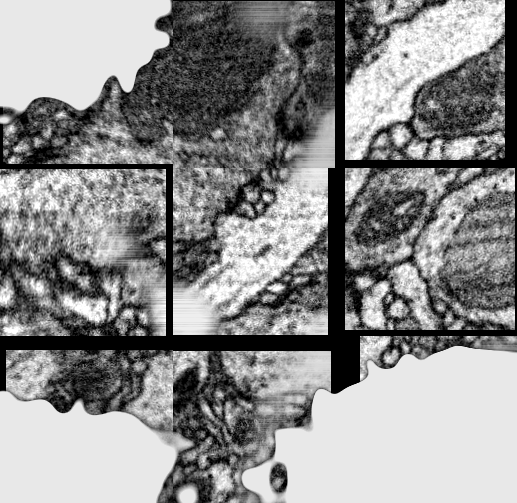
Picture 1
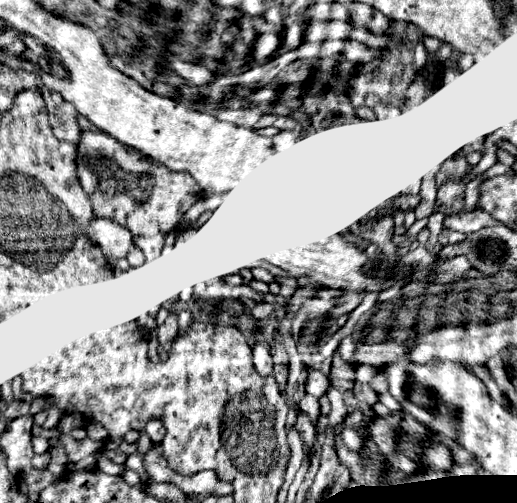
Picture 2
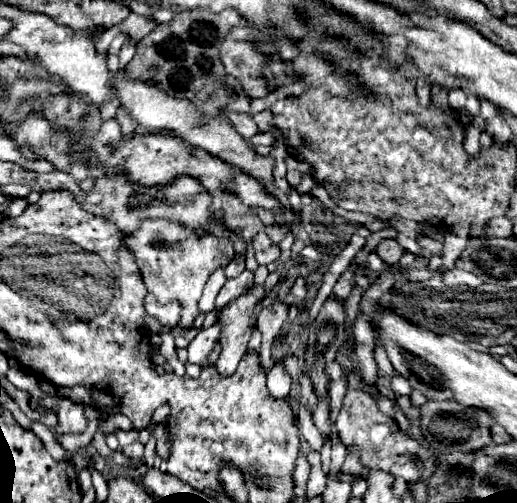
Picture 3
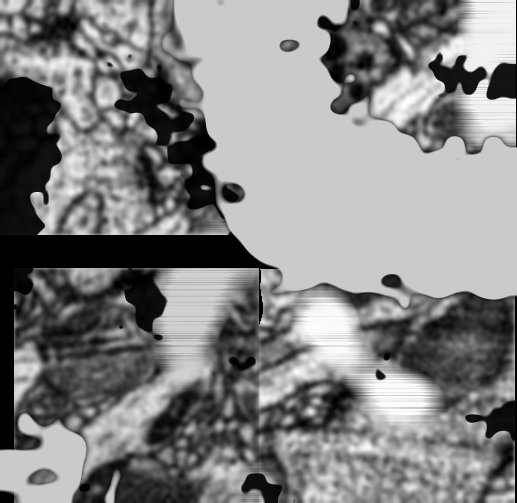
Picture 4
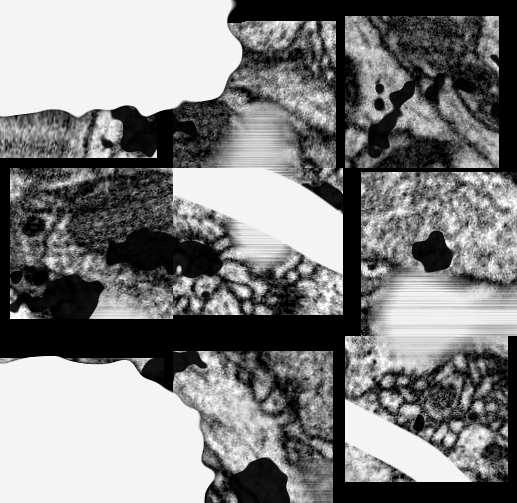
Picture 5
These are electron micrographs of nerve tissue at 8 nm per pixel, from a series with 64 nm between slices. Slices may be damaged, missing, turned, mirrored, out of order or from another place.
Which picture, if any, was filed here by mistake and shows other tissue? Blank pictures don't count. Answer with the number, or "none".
none

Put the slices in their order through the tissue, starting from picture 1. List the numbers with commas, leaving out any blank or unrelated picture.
1, 5, 4, 3, 2

